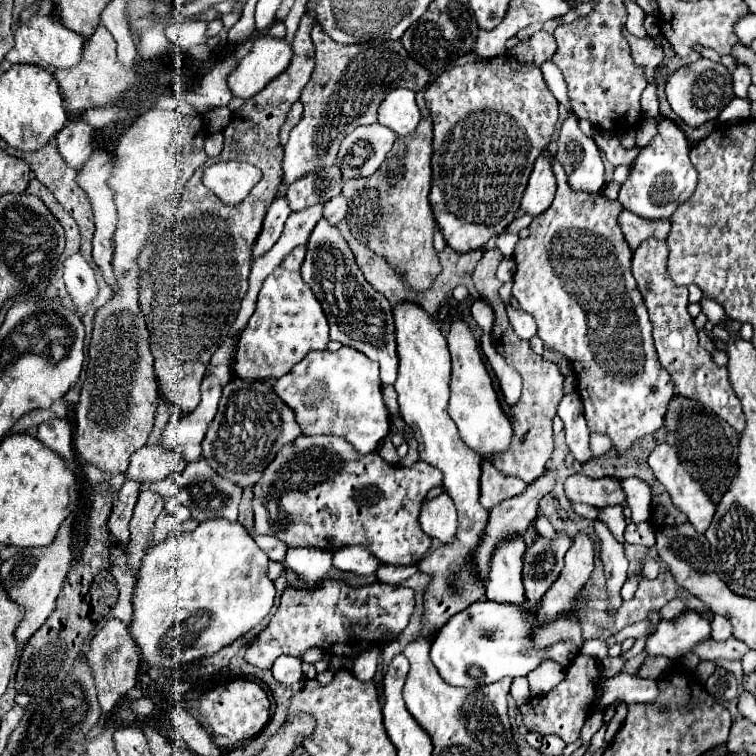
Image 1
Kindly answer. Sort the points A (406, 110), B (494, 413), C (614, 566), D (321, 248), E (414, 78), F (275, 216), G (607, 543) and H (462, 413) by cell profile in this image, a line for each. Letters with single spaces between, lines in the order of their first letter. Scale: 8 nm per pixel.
A
B H
C G
D
E
F

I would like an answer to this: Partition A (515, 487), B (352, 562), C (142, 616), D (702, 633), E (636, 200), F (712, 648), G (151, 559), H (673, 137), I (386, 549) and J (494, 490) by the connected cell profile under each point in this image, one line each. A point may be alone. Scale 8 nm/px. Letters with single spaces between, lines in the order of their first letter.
A J
B
C G
D
E H
F
I

